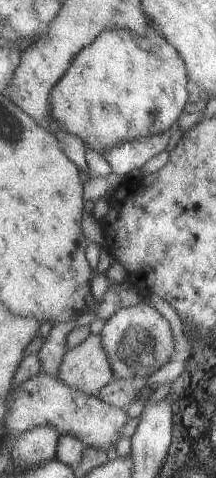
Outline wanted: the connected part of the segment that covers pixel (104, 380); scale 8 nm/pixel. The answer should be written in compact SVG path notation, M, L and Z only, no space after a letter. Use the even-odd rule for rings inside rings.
M100 333L89 335L64 355L58 377L73 389L99 397L100 391L115 379Z

